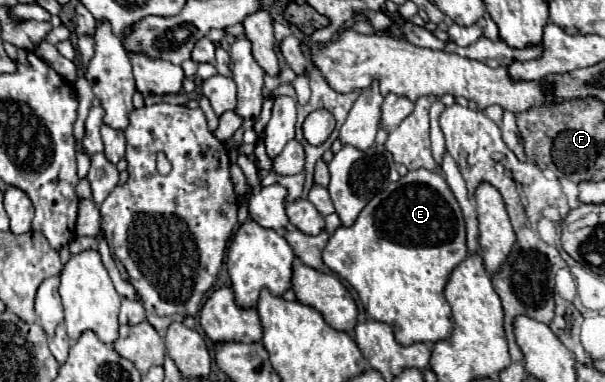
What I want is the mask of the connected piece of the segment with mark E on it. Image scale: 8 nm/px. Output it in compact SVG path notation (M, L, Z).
M428 169L408 171L396 183L388 185L386 191L378 193L362 209L354 225L340 225L328 239L322 259L342 279L346 279L356 291L374 321L392 325L394 337L400 345L412 345L416 341L442 341L452 333L452 313L444 299L444 285L452 269L468 255L464 251L464 221L450 187L440 173Z

